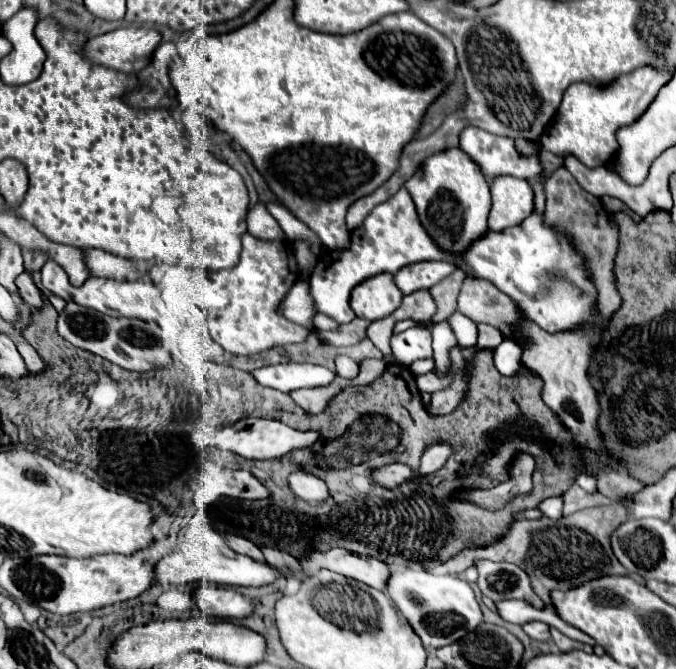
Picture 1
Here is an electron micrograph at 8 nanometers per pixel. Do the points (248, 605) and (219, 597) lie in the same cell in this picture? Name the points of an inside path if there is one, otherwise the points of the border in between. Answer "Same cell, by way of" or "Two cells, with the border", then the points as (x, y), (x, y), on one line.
Same cell, by way of (232, 605)

